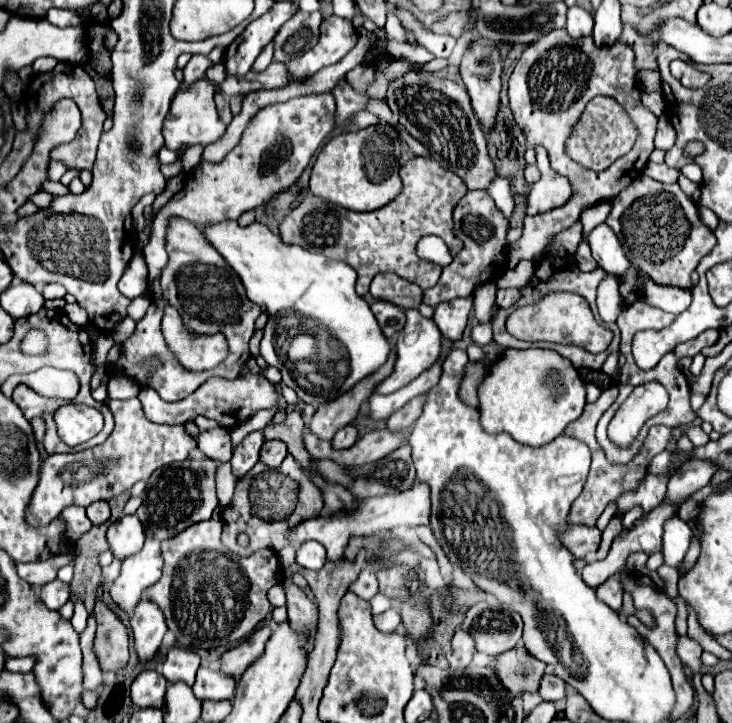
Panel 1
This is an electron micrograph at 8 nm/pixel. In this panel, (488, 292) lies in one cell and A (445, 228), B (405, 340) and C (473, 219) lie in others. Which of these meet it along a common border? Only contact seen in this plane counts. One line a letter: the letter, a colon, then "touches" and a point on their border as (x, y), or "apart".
A: apart
B: apart
C: touches (482, 283)

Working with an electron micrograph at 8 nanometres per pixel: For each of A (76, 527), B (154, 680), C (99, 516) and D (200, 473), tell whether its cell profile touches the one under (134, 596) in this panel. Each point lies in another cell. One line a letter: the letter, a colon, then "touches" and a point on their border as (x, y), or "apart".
A: apart
B: apart
C: apart
D: touches (153, 538)

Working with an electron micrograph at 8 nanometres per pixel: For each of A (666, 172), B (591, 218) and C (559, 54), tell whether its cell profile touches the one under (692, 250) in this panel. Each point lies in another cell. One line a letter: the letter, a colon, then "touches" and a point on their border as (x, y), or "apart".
A: touches (657, 180)
B: touches (608, 213)
C: touches (628, 185)

